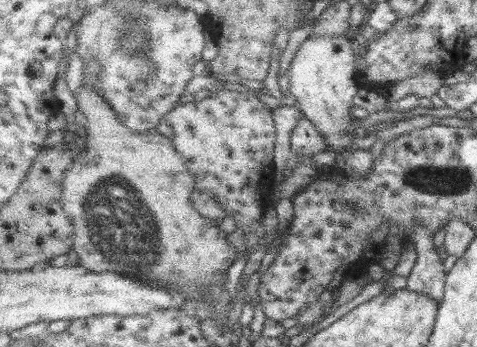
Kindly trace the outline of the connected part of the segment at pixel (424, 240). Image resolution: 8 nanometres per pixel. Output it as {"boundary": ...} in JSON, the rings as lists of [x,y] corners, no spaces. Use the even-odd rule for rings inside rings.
{"boundary":[[[422,223],[419,226],[414,229],[414,235],[409,239],[416,246],[418,259],[408,277],[408,288],[431,295],[438,301],[438,305],[442,305],[449,273],[446,273],[444,260],[438,254],[435,235],[430,235],[430,231],[422,227]]]}

